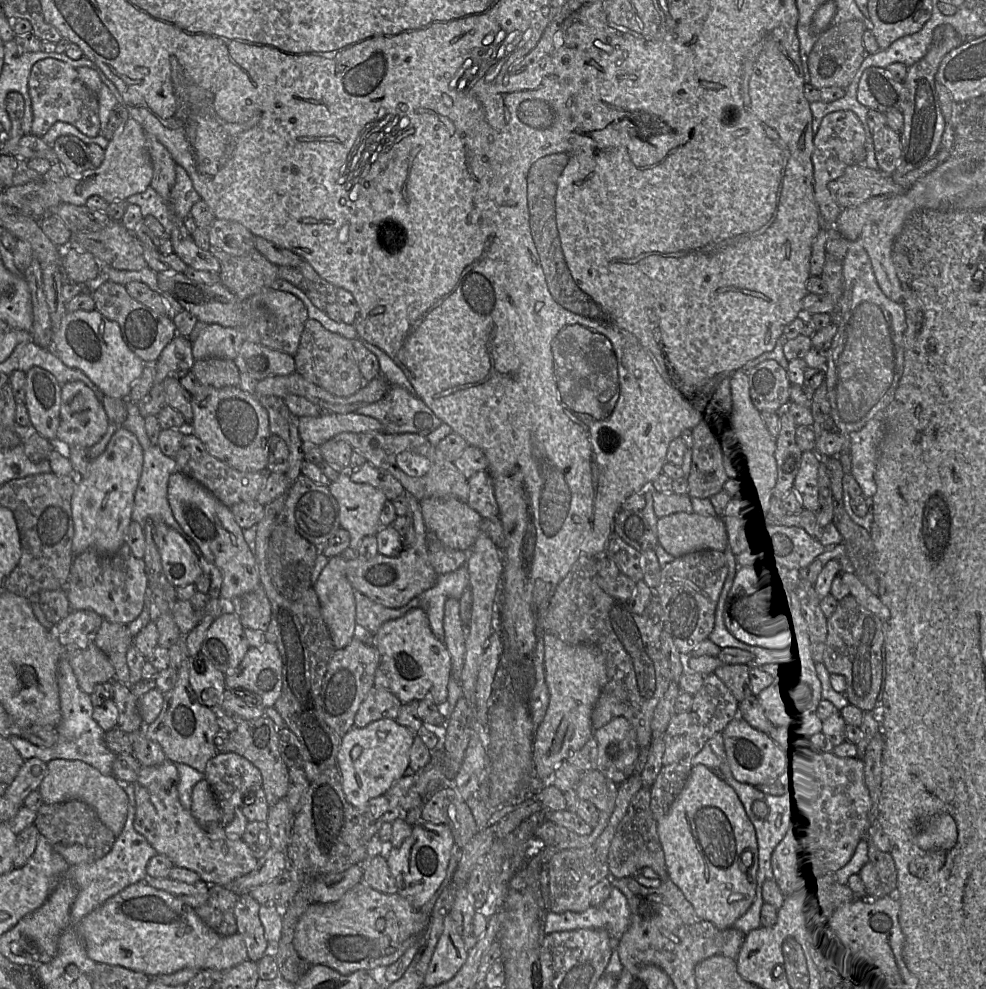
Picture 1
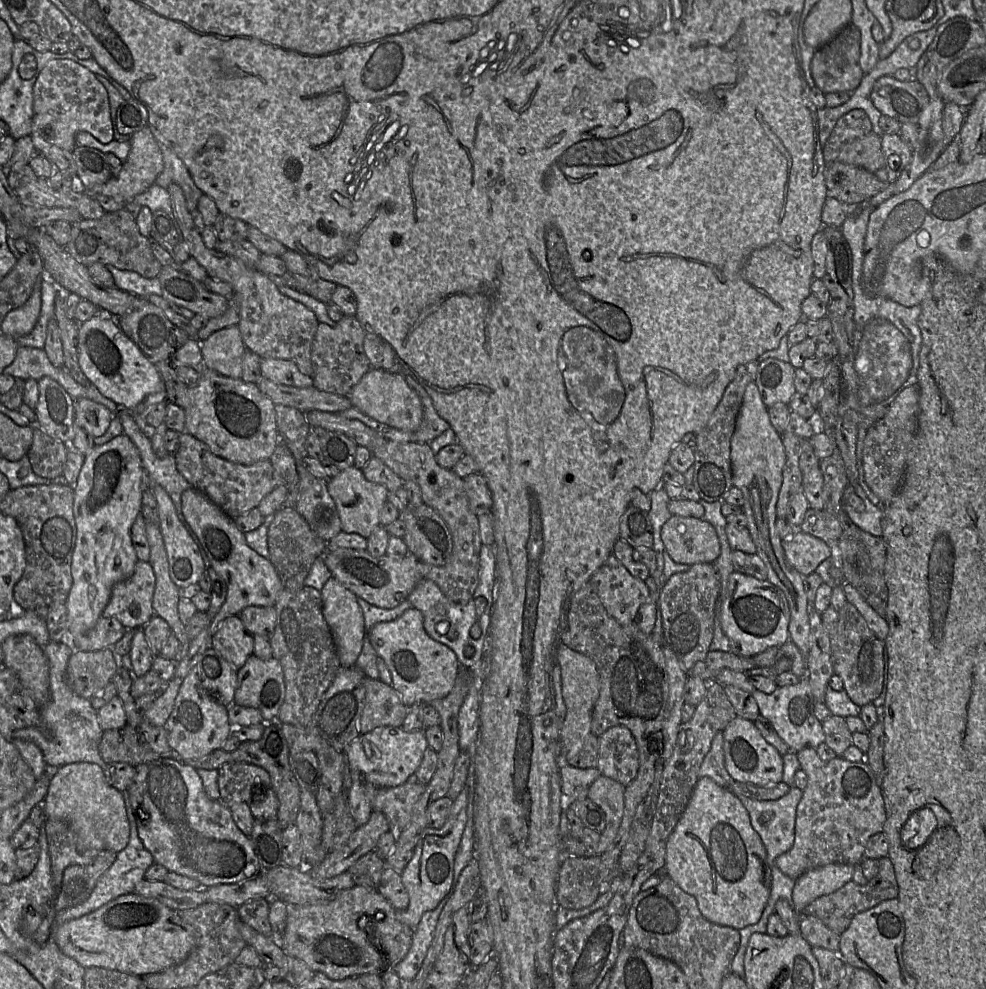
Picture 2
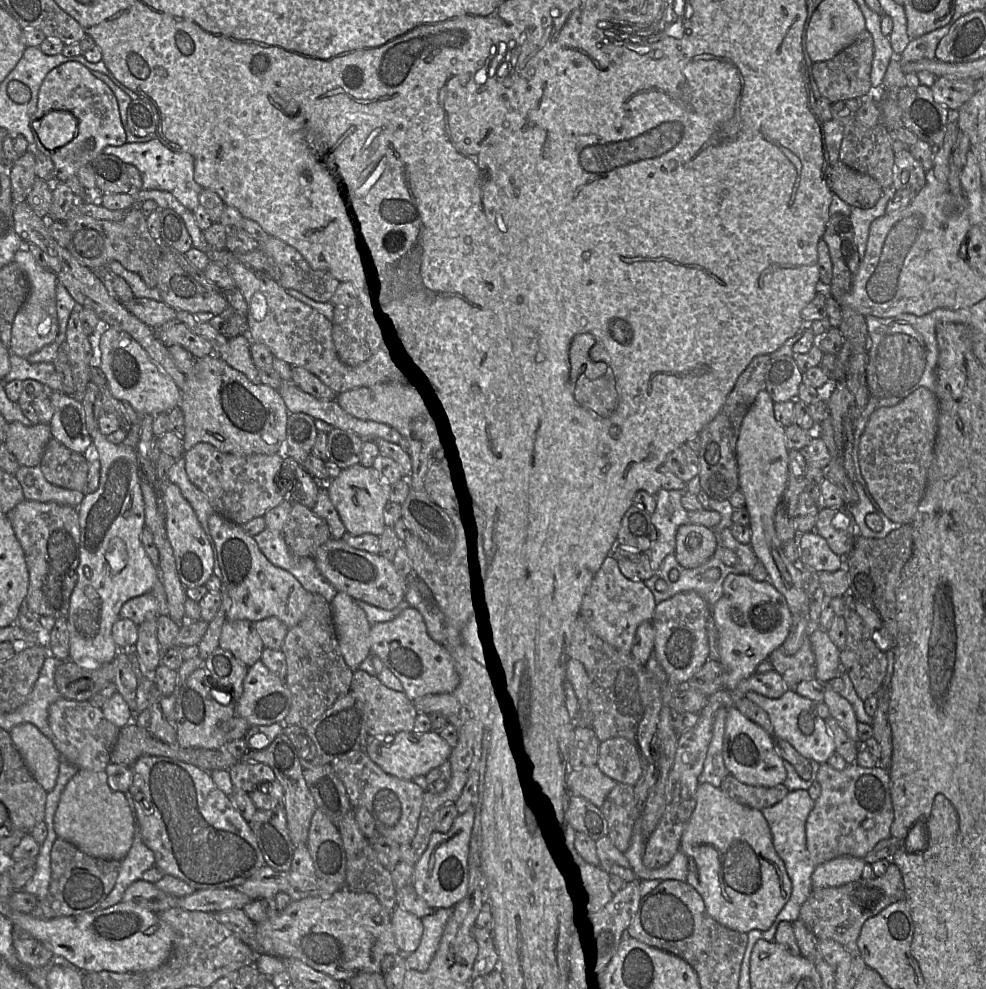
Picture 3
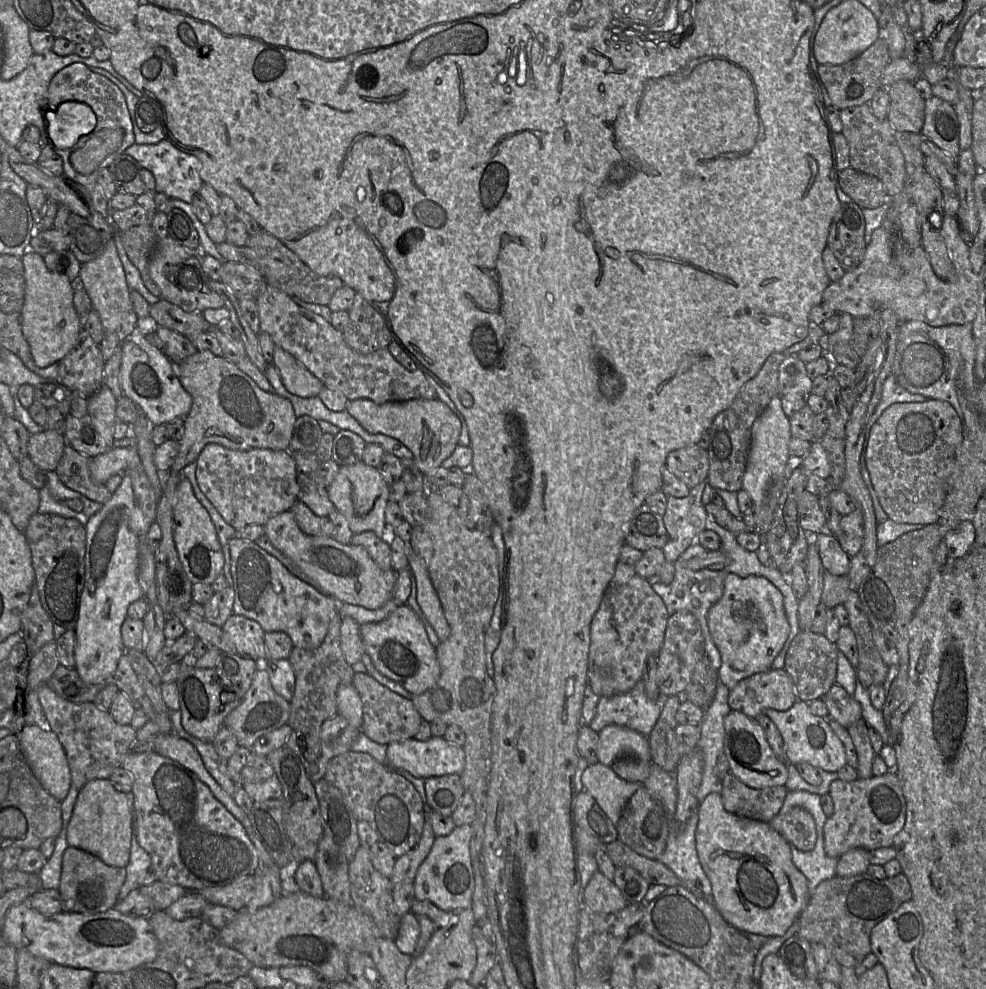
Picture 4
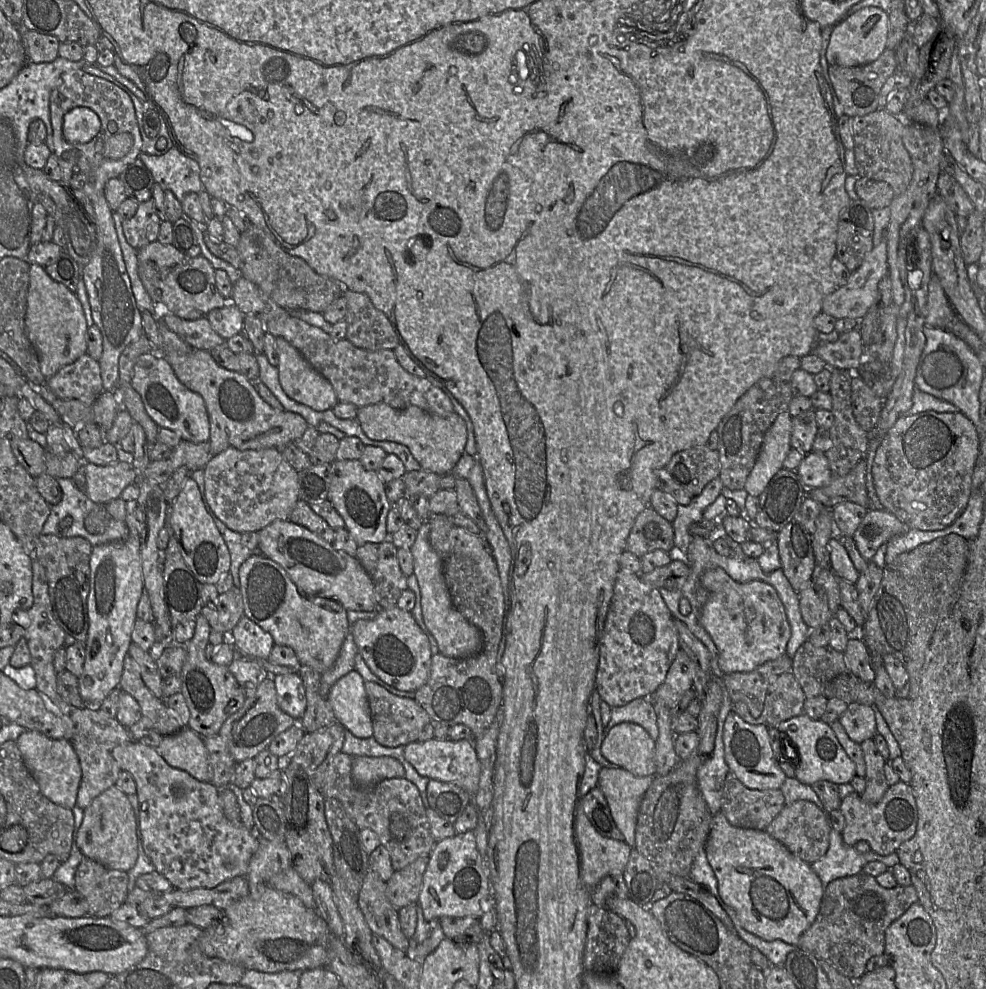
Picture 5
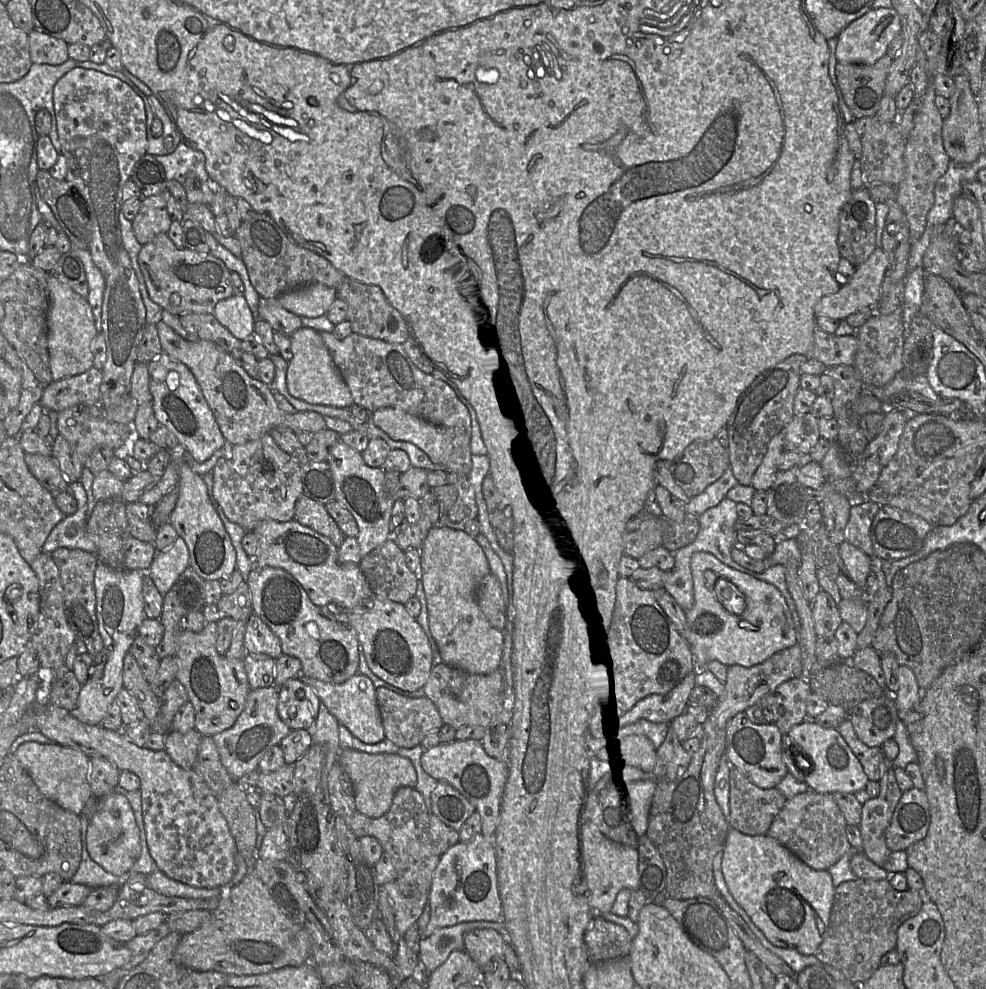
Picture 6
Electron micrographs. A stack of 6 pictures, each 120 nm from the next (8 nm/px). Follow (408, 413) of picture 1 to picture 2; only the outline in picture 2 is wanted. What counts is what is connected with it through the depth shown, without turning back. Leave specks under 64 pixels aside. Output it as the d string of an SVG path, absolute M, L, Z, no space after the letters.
M406 374L404 377L407 384L417 392L423 405L423 419L417 430L403 431L390 427L365 415L354 407L342 411L339 414L347 419L362 422L389 440L396 442L430 443L434 438L449 429L450 425L438 415L433 407L430 396L417 380L410 374Z

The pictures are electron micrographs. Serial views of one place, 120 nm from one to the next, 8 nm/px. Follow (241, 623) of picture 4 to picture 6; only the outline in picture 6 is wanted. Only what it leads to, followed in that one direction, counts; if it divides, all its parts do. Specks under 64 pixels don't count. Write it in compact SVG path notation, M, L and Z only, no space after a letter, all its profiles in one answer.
M255 614L246 621L244 647L248 654L256 656L277 659L283 654L280 639Z

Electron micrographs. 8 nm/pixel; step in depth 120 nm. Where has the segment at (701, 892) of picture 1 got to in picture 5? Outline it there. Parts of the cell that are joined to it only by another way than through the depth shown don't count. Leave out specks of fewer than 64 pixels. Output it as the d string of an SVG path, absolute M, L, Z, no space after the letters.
M721 811L712 817L704 851L716 876L719 895L734 909L741 926L763 940L781 940L797 947L800 936L815 921L824 893L824 885L810 864L791 853L766 831L731 825Z

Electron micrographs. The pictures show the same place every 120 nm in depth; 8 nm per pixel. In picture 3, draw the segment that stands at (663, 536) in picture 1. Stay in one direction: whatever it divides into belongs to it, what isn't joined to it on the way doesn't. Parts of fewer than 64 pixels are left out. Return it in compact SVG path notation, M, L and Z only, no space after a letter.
M686 523L676 532L674 555L685 568L694 568L713 557L717 548L712 528L702 524Z

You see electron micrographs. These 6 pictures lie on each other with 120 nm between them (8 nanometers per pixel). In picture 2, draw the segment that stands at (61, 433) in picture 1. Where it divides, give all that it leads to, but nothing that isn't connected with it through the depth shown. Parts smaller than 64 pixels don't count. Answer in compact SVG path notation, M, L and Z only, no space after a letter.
M87 398L74 399L75 424L93 438L105 434L115 416L104 405Z

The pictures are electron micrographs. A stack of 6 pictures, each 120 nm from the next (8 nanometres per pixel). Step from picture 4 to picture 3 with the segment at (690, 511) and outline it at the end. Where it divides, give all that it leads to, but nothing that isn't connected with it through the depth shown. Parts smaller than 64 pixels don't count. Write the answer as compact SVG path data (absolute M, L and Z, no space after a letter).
M663 487L656 494L657 506L651 514L651 520L657 529L658 537L649 549L654 572L659 570L667 555L674 554L678 528L690 522L688 511L681 501L686 491L687 488L670 490Z

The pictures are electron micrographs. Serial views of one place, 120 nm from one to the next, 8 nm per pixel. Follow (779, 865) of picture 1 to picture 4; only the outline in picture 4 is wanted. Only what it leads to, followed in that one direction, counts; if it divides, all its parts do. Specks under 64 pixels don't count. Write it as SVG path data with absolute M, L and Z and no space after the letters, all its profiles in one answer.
M894 772L868 779L858 778L852 782L836 779L830 784L829 795L833 800L834 812L823 827L827 856L839 858L854 848L873 851L893 845L893 839L902 830L906 817L906 802Z

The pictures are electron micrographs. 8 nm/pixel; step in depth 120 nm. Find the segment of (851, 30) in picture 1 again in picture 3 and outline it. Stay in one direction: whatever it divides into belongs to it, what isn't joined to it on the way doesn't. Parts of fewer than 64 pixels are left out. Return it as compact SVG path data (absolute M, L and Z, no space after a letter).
M864 30L851 45L843 49L832 59L812 62L810 73L816 83L819 94L827 98L831 103L865 97L872 87L870 73L873 56L873 37L867 30Z

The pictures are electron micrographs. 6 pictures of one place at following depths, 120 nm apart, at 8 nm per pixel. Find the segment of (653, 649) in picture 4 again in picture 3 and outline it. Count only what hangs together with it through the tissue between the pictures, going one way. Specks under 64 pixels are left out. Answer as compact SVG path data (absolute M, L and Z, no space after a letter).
M612 553L605 558L583 597L580 615L597 636L620 652L629 654L638 626L653 620L656 605L654 595L645 582L625 577L619 568L618 557Z

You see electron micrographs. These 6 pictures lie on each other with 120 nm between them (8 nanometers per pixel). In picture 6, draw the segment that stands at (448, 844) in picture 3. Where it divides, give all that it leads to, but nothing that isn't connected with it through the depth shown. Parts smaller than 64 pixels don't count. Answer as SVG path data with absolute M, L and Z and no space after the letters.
M482 833L467 842L459 841L442 856L434 871L429 891L430 920L421 938L427 938L438 928L464 922L491 921L504 924L499 894L497 856L493 838Z

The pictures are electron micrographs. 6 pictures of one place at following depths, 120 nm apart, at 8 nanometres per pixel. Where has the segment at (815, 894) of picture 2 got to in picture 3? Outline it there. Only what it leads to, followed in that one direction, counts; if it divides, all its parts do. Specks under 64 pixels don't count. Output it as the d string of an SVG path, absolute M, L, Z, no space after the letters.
M841 856L816 866L812 876L812 890L839 887L861 879L866 863L861 858Z

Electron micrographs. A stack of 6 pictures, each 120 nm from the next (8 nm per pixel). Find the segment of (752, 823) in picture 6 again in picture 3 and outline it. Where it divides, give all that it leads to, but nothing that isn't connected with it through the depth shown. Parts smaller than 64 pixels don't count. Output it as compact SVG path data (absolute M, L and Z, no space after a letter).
M731 774L723 779L719 788L734 801L760 811L777 804L789 792L784 784L775 787L750 786Z

